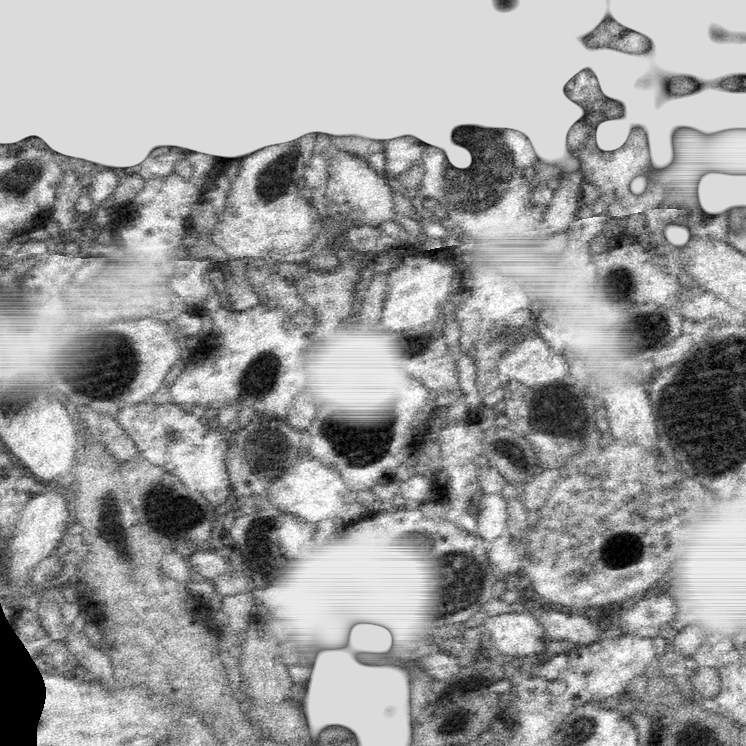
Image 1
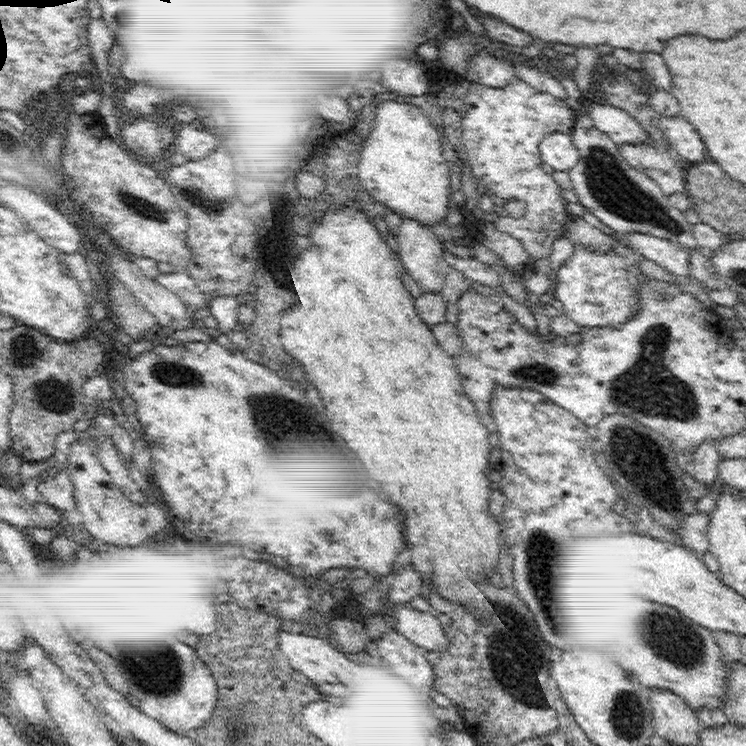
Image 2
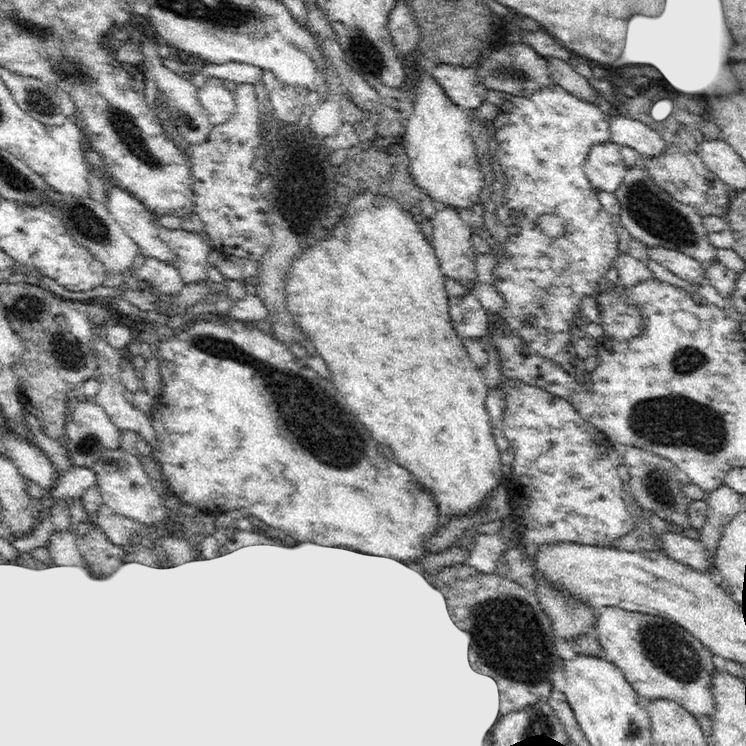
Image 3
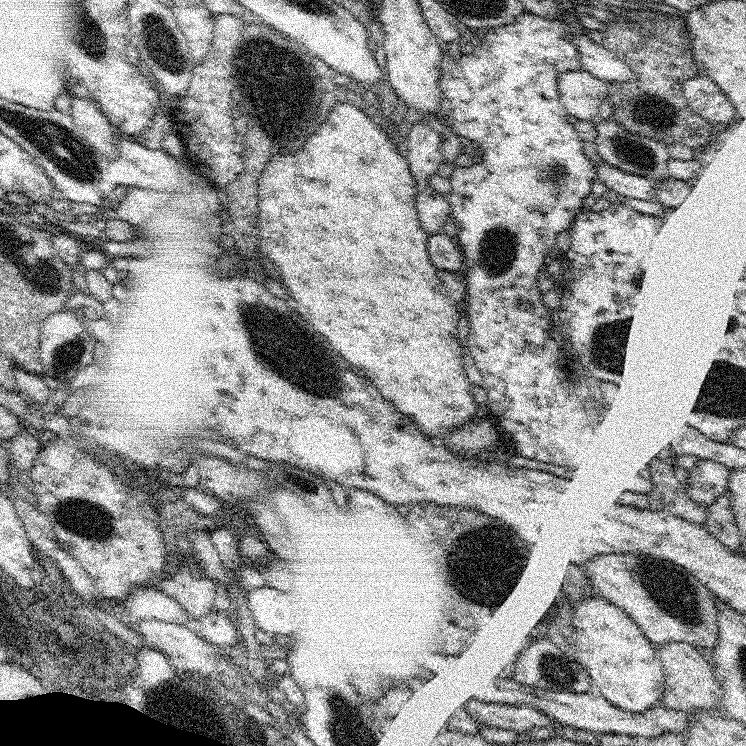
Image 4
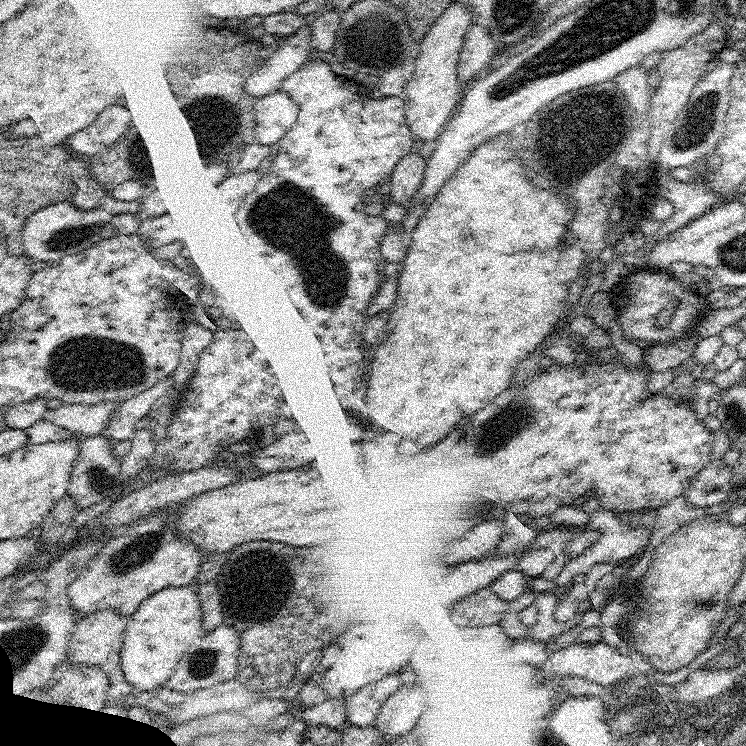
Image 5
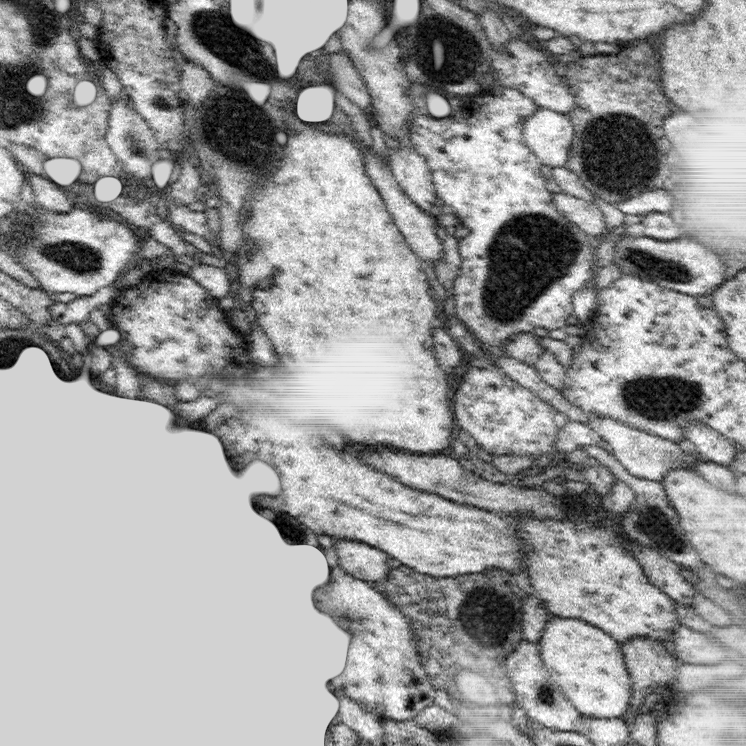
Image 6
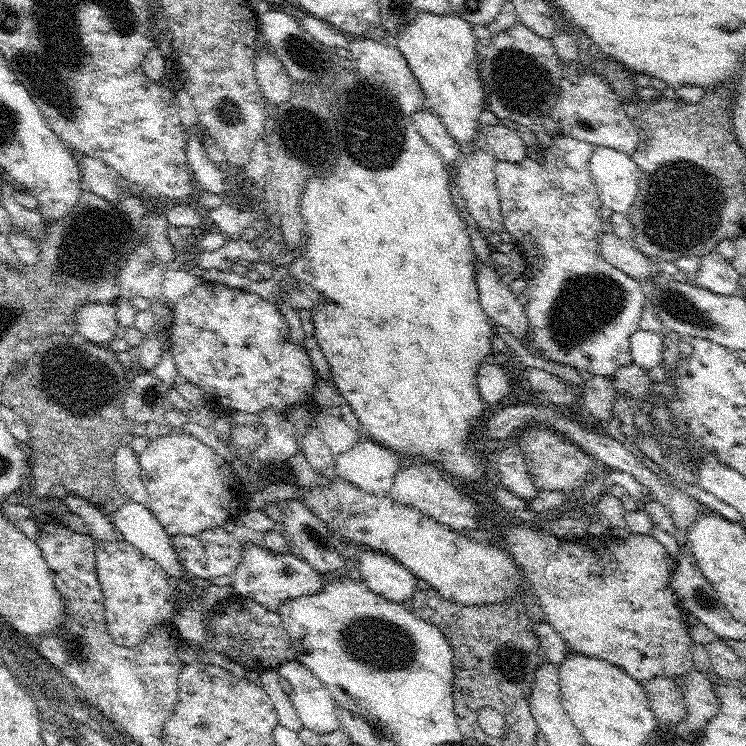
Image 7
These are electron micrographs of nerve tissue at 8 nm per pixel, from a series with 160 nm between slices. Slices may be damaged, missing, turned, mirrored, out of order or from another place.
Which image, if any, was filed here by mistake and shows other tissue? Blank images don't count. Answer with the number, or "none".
1

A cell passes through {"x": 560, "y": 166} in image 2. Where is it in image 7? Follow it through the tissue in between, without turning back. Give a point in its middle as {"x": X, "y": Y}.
{"x": 617, "y": 178}

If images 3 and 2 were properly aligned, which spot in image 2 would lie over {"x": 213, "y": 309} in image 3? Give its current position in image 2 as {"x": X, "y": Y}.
{"x": 195, "y": 343}

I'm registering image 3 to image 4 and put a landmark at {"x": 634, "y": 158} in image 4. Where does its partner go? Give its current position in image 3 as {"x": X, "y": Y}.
{"x": 661, "y": 226}

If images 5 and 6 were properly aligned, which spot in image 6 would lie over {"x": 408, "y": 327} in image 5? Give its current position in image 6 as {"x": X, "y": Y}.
{"x": 416, "y": 351}

